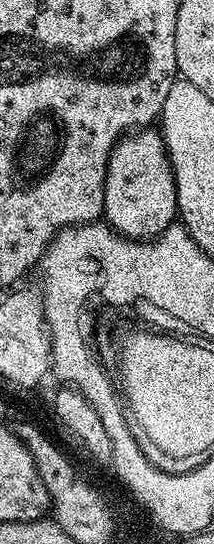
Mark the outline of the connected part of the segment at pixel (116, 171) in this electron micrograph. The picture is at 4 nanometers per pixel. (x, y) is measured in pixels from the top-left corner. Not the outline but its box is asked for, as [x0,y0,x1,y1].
[103,127,178,241]

